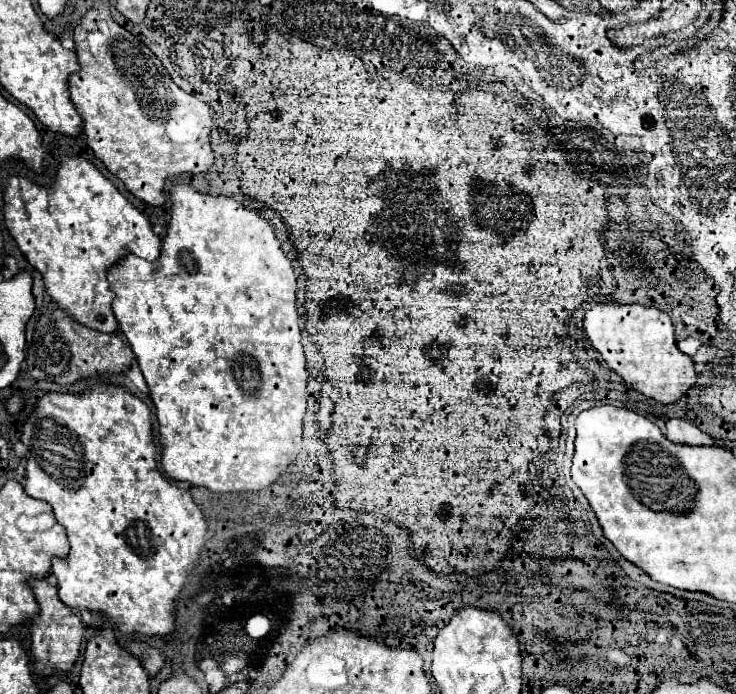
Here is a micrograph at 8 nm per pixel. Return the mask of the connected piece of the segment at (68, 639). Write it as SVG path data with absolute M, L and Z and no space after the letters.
M29 579L29 587L39 605L39 613L31 619L31 651L35 655L35 673L47 677L57 671L69 671L71 665L79 657L79 645L83 639L83 623L81 619L59 599L57 587L51 585L47 579Z

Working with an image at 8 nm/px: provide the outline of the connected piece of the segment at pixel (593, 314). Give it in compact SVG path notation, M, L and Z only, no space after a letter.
M599 303L585 311L583 317L585 335L593 347L601 353L605 363L621 375L621 379L635 391L661 401L673 403L685 395L697 381L695 363L689 355L681 353L675 343L675 329L671 317L657 307L647 305L617 305Z

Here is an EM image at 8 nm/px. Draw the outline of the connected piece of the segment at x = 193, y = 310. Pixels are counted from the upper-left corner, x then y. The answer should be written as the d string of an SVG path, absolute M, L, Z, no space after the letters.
M173 181L169 195L171 195L171 219L165 227L165 235L161 237L159 259L151 263L135 257L133 253L125 253L123 257L119 257L117 263L107 271L109 287L115 293L111 307L121 331L125 333L137 357L137 363L149 385L151 401L155 403L157 409L163 471L177 481L189 481L193 485L207 487L209 491L215 493L259 491L271 485L287 469L287 465L295 459L295 455L301 449L301 429L307 407L307 371L301 345L299 315L295 307L295 289L297 289L295 271L291 261L285 257L271 225L265 219L261 219L257 211L247 209L245 205L237 203L231 197L201 193L191 183L185 181Z

